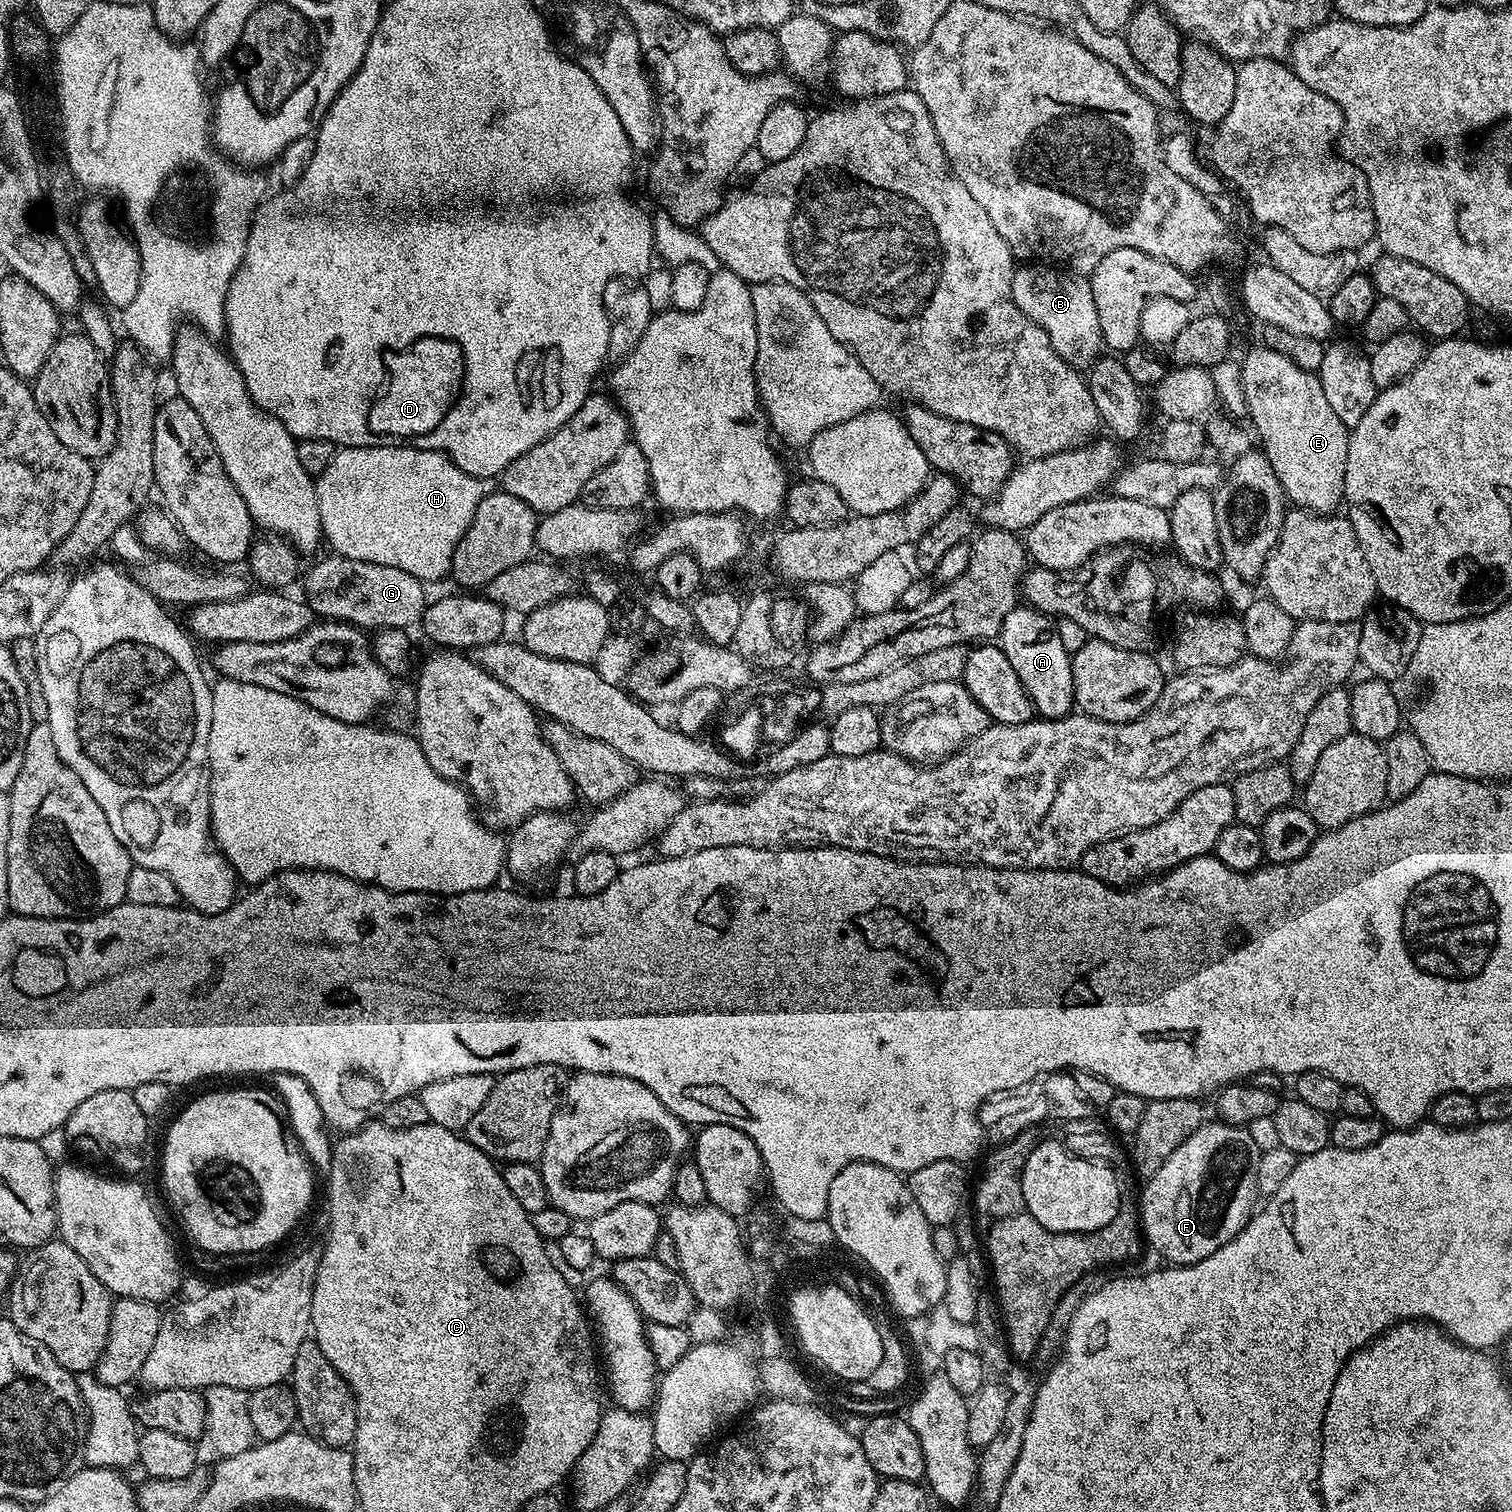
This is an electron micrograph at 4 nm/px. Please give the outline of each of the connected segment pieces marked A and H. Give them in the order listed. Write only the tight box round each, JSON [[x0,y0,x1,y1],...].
[[998,606,1073,720],[315,446,486,582]]

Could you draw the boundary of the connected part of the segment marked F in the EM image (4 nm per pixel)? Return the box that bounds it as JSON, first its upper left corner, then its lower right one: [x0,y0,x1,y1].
[1138,1122,1259,1266]

